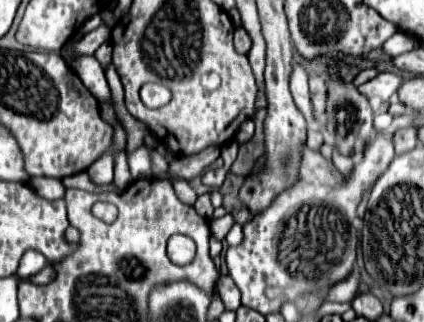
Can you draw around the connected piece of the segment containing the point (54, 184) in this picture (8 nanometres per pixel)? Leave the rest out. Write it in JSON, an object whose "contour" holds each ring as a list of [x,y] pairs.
{"contour":[[[31,178],[29,182],[35,188],[35,192],[47,200],[63,198],[63,184],[57,178]]]}

